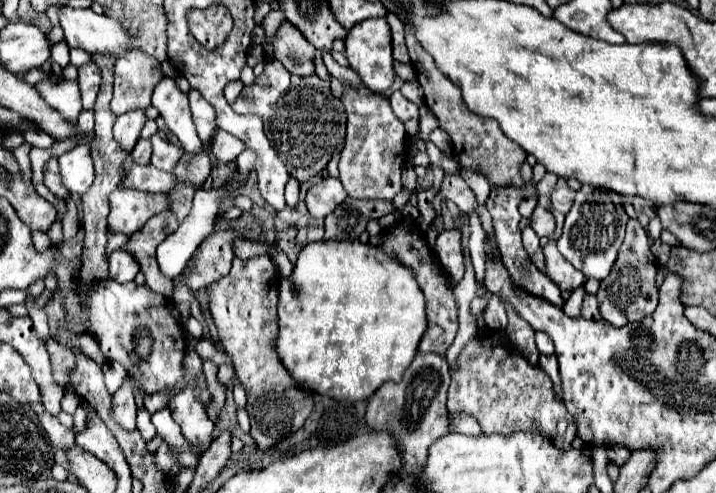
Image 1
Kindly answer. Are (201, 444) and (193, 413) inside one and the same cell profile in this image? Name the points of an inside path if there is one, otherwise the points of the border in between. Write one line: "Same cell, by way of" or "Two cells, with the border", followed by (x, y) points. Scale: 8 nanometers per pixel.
Same cell, by way of (202, 443)

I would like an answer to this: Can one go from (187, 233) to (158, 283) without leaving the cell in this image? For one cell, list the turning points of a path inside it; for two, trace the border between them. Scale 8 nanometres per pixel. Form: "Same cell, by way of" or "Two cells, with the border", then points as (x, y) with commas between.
Two cells, with the border (173, 281), (168, 280), (160, 272), (160, 267), (156, 260), (156, 250), (169, 235), (175, 233), (180, 224)

